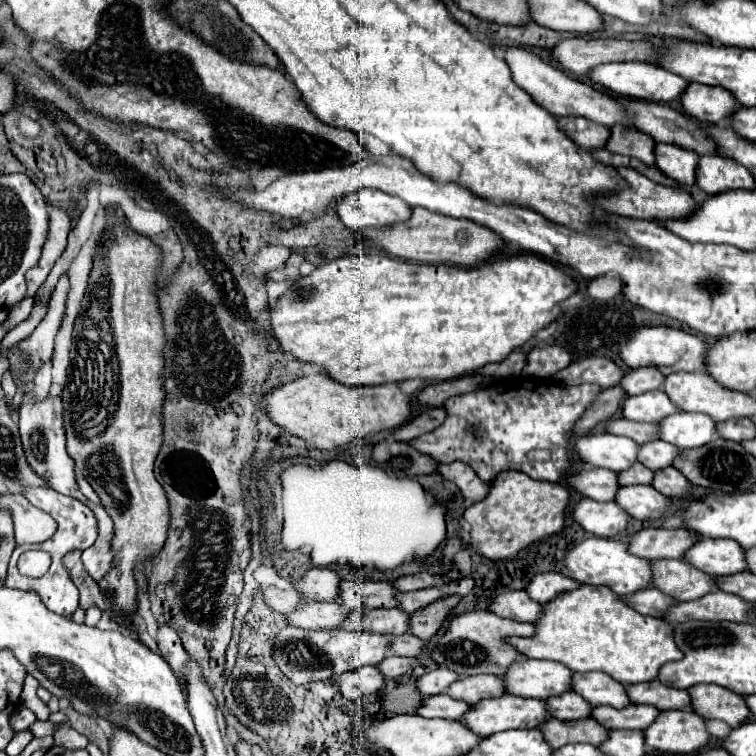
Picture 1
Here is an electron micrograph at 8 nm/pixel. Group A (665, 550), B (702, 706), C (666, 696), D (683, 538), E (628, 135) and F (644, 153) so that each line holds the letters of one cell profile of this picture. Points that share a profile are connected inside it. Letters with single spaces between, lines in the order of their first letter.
A D
B
C
E F

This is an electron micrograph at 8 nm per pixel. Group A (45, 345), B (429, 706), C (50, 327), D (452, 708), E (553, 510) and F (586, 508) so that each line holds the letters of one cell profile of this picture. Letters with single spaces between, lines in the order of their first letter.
A C
B D
E
F

